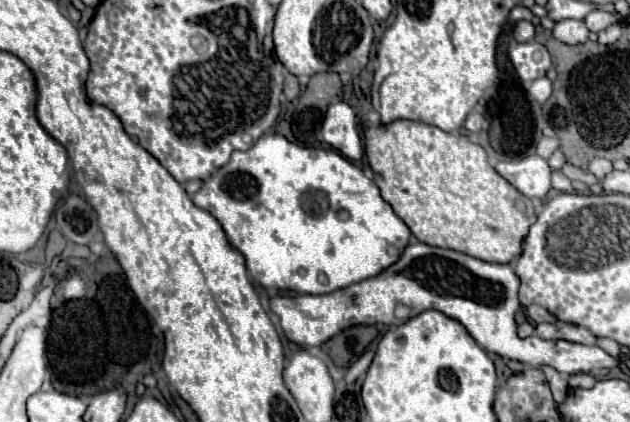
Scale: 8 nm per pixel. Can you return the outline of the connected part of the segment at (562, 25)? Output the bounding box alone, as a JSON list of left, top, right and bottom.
[553,20,589,44]

